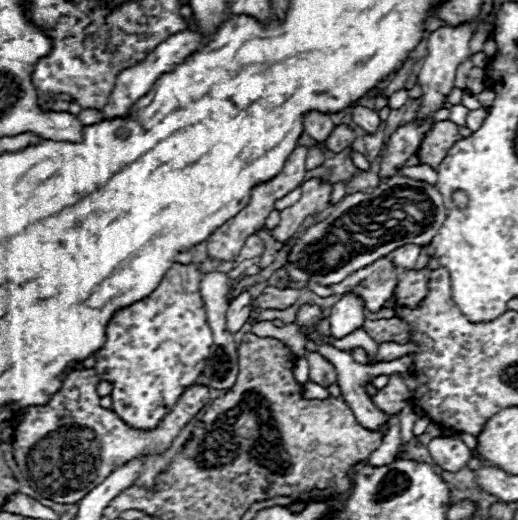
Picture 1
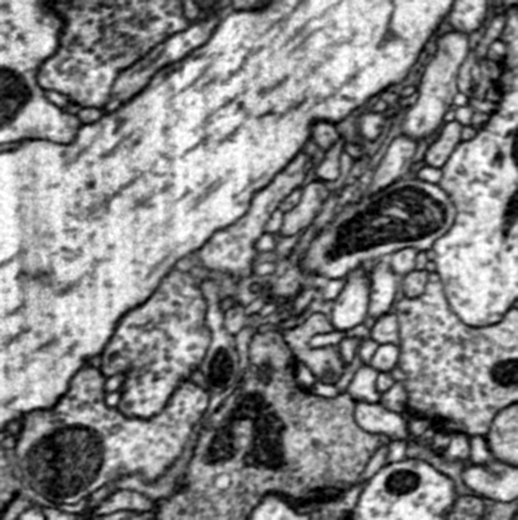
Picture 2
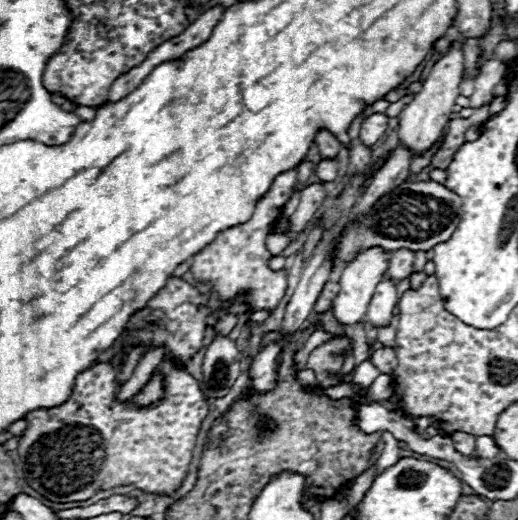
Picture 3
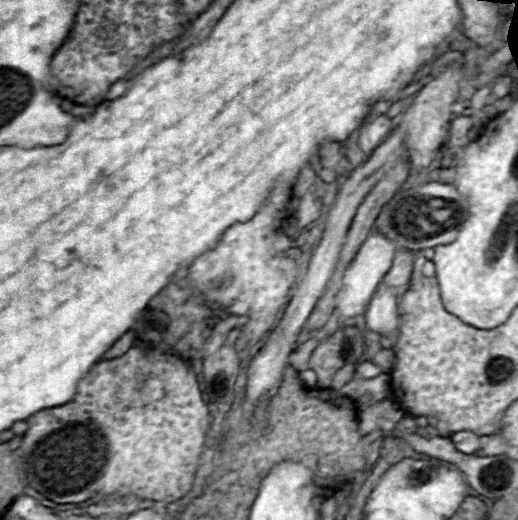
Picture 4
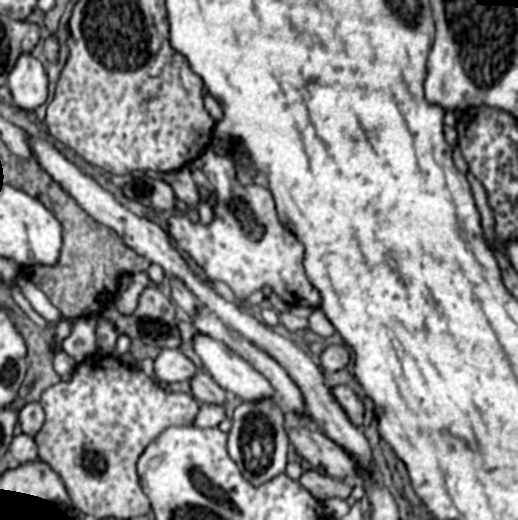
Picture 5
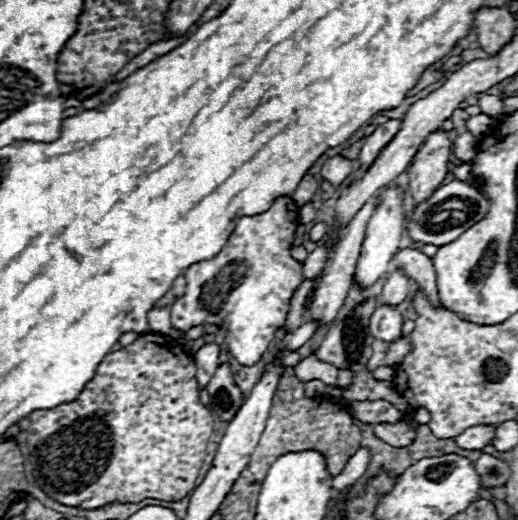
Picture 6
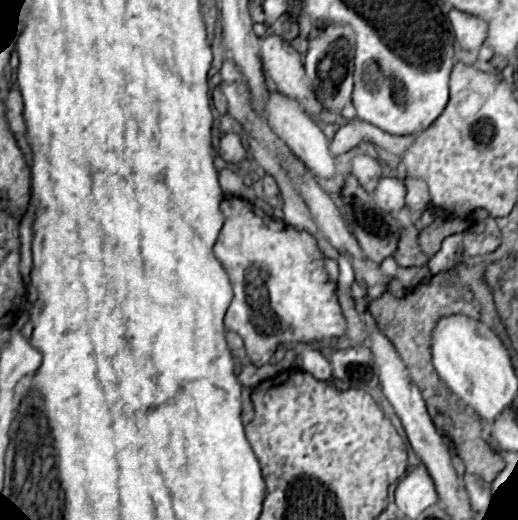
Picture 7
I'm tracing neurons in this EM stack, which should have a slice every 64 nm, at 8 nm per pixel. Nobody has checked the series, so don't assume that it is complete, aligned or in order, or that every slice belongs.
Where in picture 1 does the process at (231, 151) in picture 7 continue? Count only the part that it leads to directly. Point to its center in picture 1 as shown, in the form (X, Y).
(320, 127)

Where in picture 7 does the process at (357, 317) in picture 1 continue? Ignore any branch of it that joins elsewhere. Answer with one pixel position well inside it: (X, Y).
(293, 125)

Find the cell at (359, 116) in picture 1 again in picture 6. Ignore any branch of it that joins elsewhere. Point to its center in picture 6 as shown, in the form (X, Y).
(385, 134)

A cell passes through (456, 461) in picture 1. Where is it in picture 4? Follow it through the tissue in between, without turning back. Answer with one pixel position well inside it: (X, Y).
(469, 443)

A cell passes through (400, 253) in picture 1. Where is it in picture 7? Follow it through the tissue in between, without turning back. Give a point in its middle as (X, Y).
(368, 169)

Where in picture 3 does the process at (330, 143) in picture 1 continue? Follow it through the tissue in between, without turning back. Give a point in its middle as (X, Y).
(328, 171)

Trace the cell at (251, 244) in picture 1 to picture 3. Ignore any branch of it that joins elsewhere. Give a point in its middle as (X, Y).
(276, 242)

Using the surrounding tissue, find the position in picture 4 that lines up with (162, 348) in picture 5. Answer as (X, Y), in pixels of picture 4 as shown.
(369, 332)

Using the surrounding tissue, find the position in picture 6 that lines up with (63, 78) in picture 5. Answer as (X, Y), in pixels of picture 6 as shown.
(132, 495)

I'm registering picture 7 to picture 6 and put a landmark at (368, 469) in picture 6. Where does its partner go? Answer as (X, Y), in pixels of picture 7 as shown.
(493, 291)

